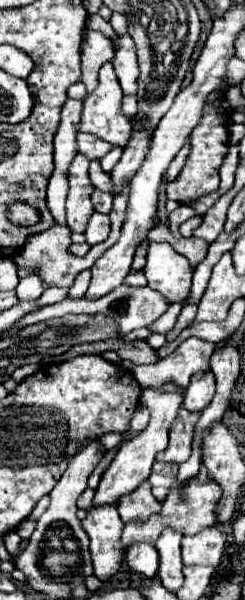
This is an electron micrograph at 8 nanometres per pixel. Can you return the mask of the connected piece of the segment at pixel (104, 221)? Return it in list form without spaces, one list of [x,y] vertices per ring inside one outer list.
[[[94,212],[90,216],[88,226],[86,226],[86,232],[84,232],[86,242],[90,246],[100,244],[100,242],[104,242],[108,238],[108,234],[110,234],[110,220],[108,220],[108,216],[106,214],[100,214],[100,212]]]

